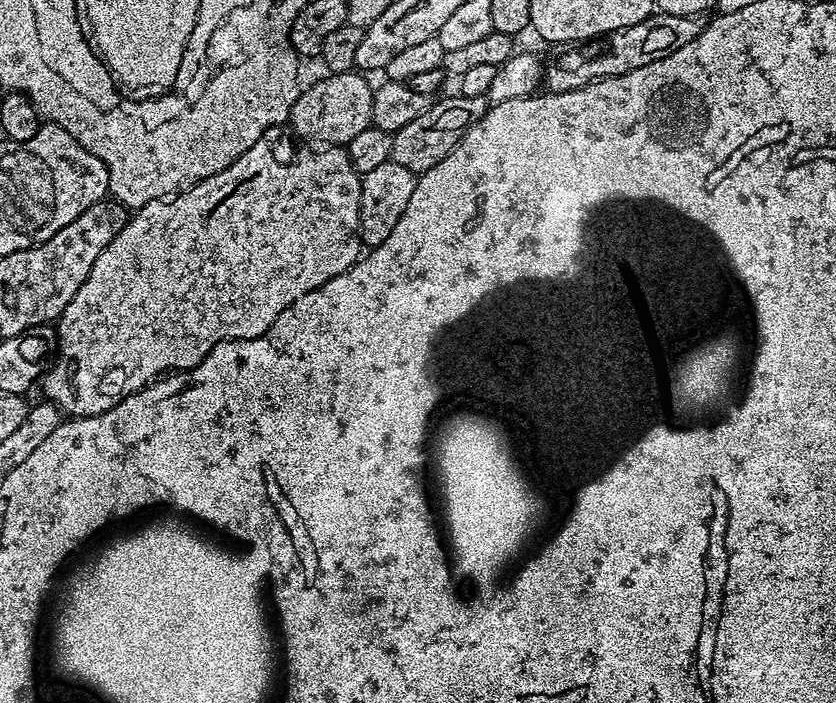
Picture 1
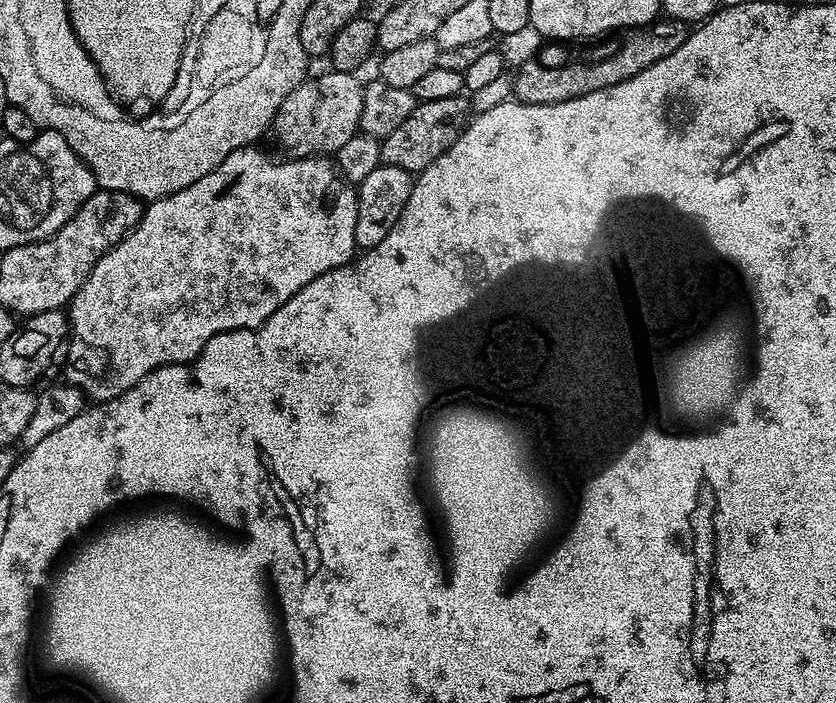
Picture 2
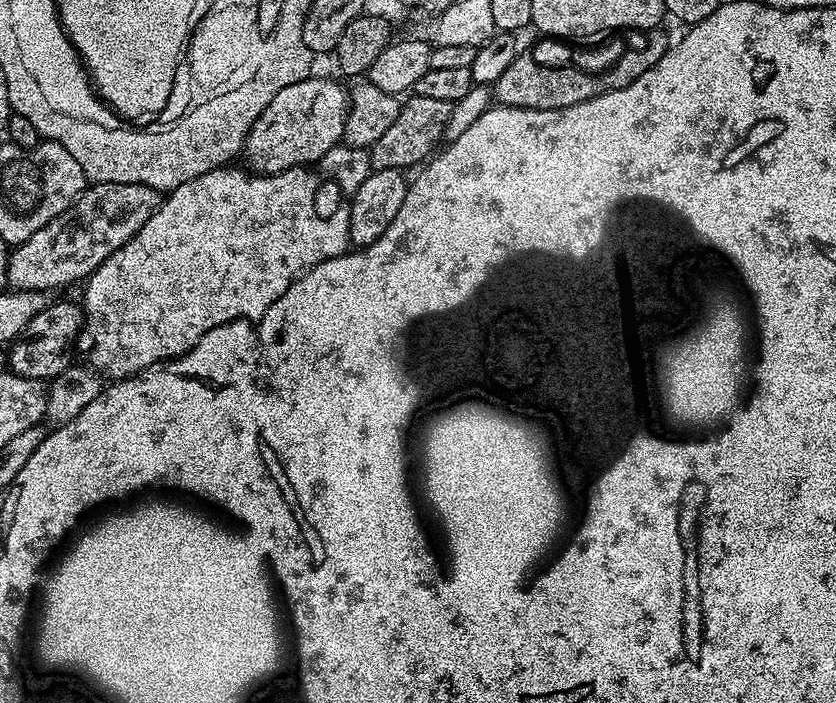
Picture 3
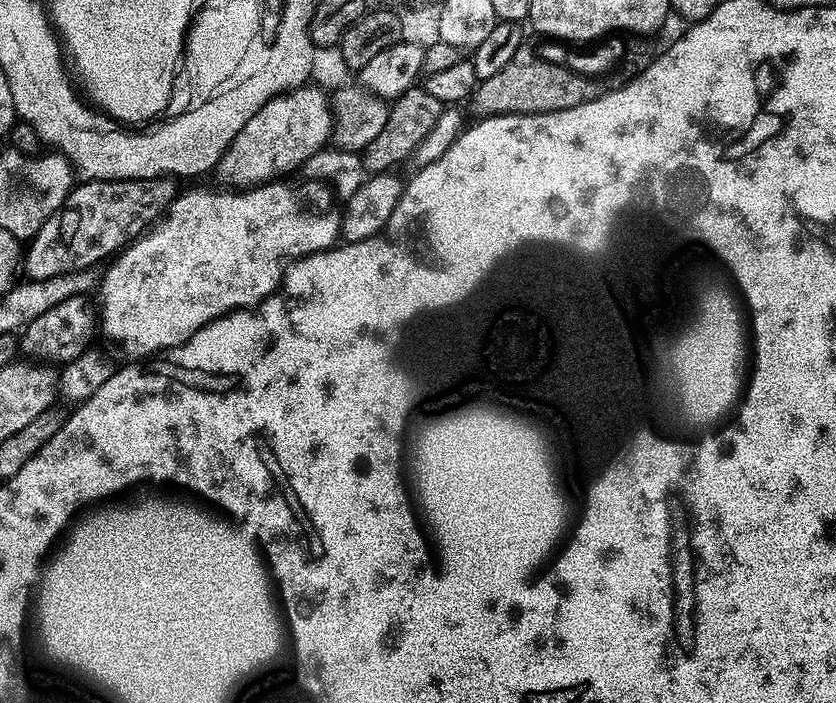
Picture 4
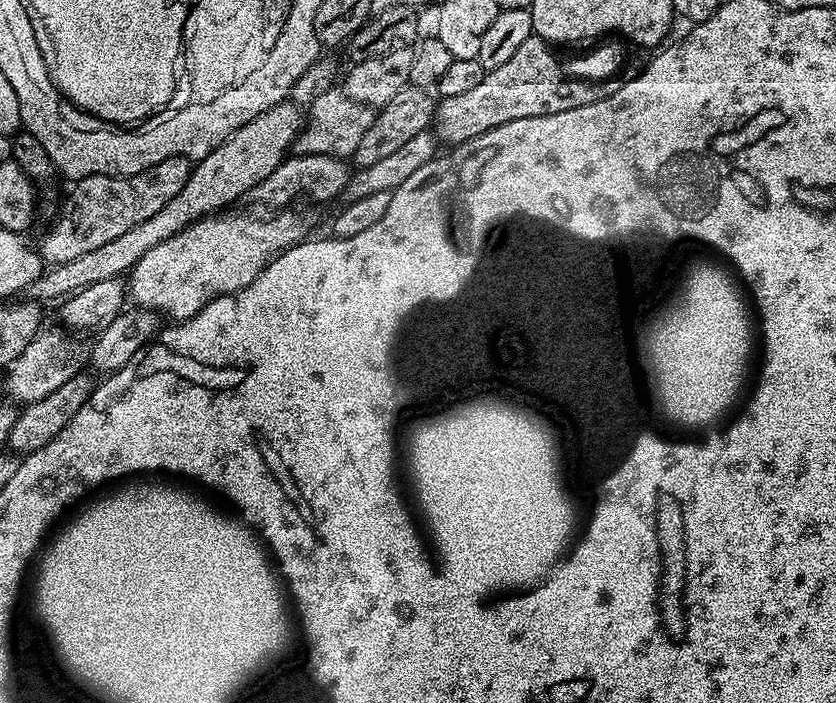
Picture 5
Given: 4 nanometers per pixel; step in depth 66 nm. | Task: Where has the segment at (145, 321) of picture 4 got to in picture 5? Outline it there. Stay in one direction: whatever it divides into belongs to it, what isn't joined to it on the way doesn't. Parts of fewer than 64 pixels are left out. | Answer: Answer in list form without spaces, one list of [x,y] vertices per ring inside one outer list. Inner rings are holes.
[[[292,206],[276,210],[268,214],[272,216],[266,217],[265,220],[260,216],[251,216],[248,212],[232,212],[236,210],[224,210],[219,214],[203,216],[178,234],[166,238],[166,242],[146,250],[144,257],[130,269],[126,280],[131,299],[133,296],[135,303],[145,310],[163,314],[165,317],[168,315],[169,321],[190,319],[202,311],[211,300],[250,286],[274,256],[279,256],[284,249],[309,239],[311,232],[308,231],[312,228],[312,220],[306,213],[295,212],[296,210]]]

